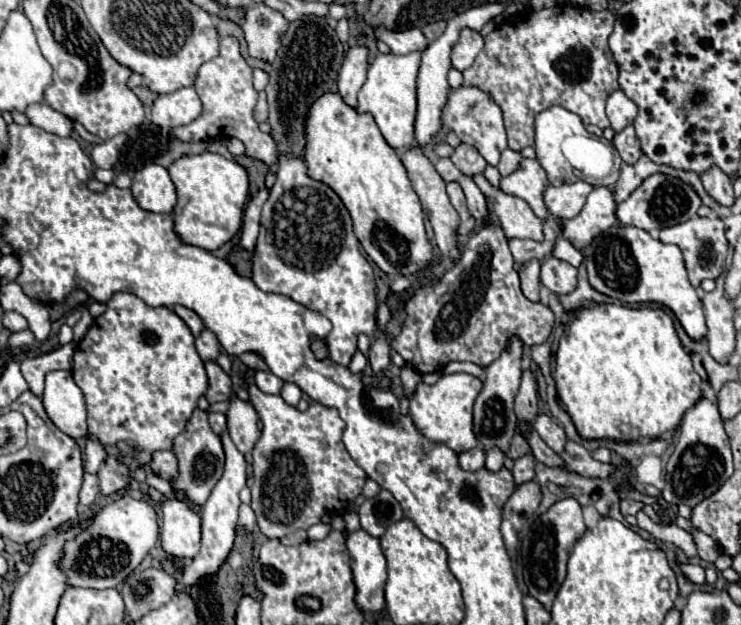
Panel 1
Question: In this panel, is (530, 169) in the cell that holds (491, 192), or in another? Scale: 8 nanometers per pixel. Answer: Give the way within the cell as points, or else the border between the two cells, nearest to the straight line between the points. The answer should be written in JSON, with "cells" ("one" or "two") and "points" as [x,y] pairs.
{"cells":"two","points":[[500,187],[503,192],[525,200],[533,209],[533,212],[544,221]]}

